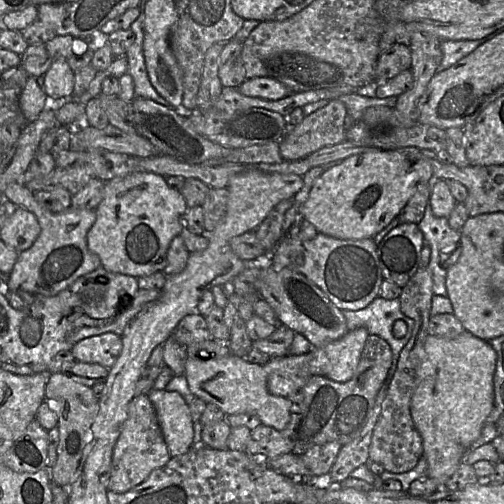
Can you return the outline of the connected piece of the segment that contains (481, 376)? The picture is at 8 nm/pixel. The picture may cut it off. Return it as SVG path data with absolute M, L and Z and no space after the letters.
M464 331L454 338L429 335L421 350L421 359L416 370L416 385L411 398L410 412L415 428L422 438L423 457L428 470L427 476L444 487L465 456L473 450L473 444L480 437L483 425L494 407L493 378L497 353L488 341Z

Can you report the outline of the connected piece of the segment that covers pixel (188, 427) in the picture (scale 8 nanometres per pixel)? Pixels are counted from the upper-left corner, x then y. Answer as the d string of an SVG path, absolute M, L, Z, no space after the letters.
M151 389L147 396L155 408L170 456L186 453L192 447L194 432L189 406L183 397L165 389Z

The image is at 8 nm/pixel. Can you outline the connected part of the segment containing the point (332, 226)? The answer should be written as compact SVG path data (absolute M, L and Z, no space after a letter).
M375 149L354 154L324 171L314 181L308 199L301 205L301 212L318 233L338 239L373 238L399 215L415 193L418 182L419 175L413 162L399 149Z

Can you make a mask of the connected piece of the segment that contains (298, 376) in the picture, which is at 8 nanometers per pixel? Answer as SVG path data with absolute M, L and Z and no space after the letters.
M309 352L297 356L288 354L272 358L264 364L269 393L286 398L300 391L311 377L308 363Z

